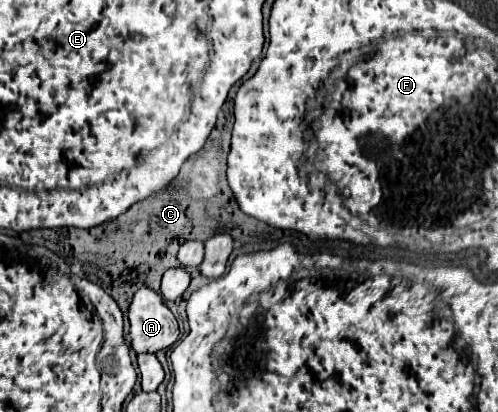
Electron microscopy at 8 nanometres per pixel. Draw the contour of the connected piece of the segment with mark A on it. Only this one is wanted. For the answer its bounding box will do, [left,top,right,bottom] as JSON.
[130,287,178,353]

